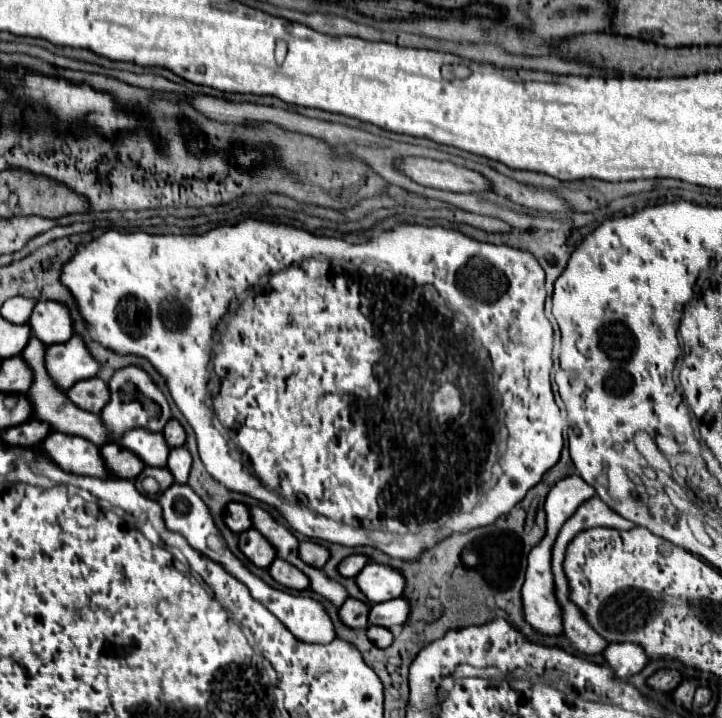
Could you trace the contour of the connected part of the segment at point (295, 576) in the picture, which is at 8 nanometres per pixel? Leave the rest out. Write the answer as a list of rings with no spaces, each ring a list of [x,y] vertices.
[[[276,558],[270,566],[270,574],[272,578],[286,586],[286,588],[294,588],[294,590],[306,590],[310,588],[308,576],[302,570],[296,570],[296,566],[288,566],[288,562],[280,562],[280,558]]]

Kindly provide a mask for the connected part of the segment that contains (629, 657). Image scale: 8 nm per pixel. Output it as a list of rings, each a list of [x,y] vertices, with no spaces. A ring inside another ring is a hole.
[[[632,642],[608,644],[608,648],[604,650],[604,658],[614,668],[614,674],[618,678],[630,678],[648,662],[648,654],[644,654],[644,650],[640,650],[640,646],[634,646]]]

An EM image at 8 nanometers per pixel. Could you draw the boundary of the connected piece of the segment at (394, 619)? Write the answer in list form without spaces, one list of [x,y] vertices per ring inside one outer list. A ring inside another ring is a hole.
[[[404,598],[374,604],[370,610],[370,616],[368,616],[370,624],[384,626],[384,628],[400,626],[400,624],[404,624],[404,618],[408,618],[408,602],[404,602]]]

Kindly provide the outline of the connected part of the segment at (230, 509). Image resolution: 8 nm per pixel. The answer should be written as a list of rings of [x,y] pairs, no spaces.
[[[230,502],[224,510],[224,522],[232,532],[244,532],[248,530],[252,524],[252,520],[248,518],[248,506],[242,502]]]

